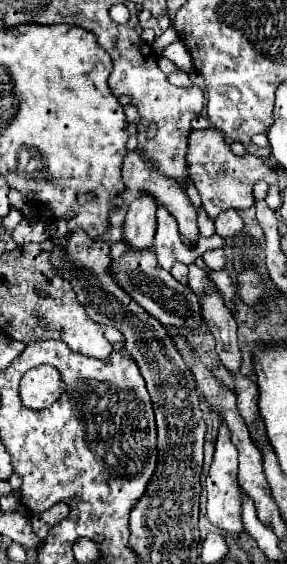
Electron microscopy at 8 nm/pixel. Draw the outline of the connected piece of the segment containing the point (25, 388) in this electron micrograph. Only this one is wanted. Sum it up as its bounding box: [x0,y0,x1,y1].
[20,364,64,410]

